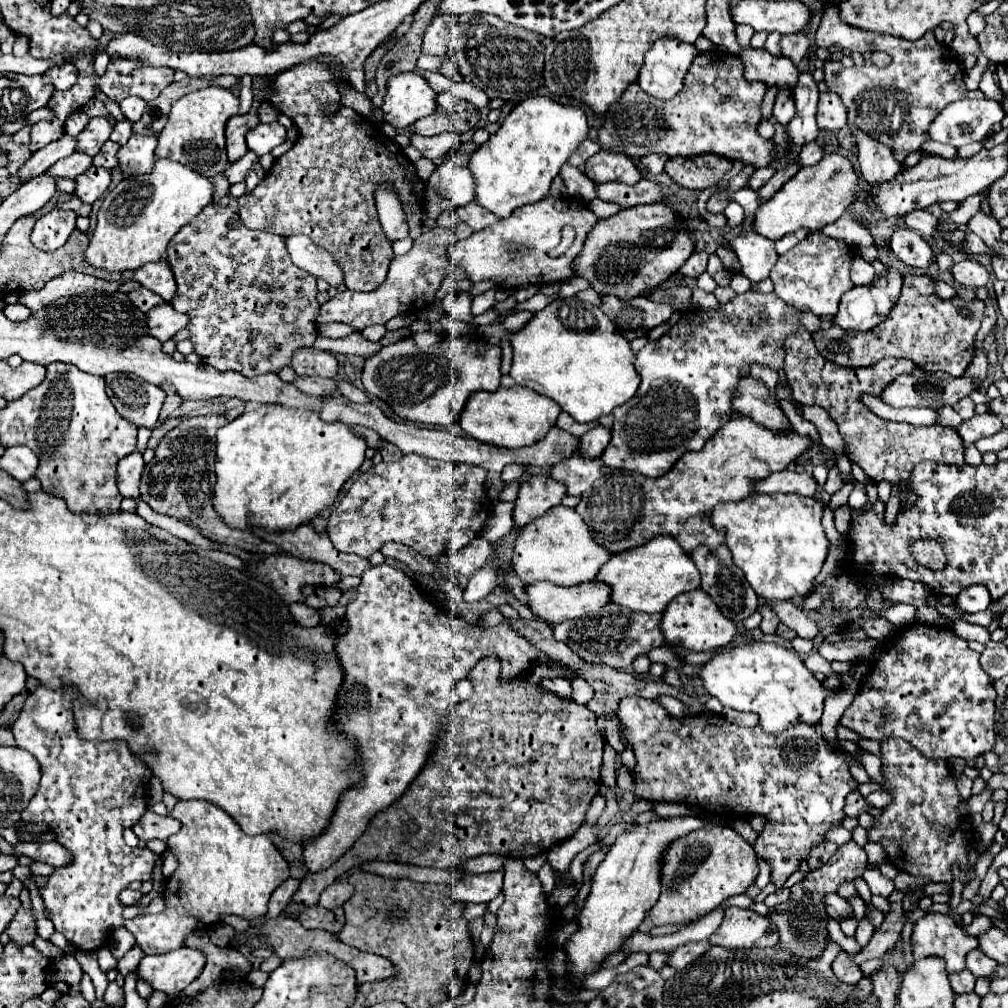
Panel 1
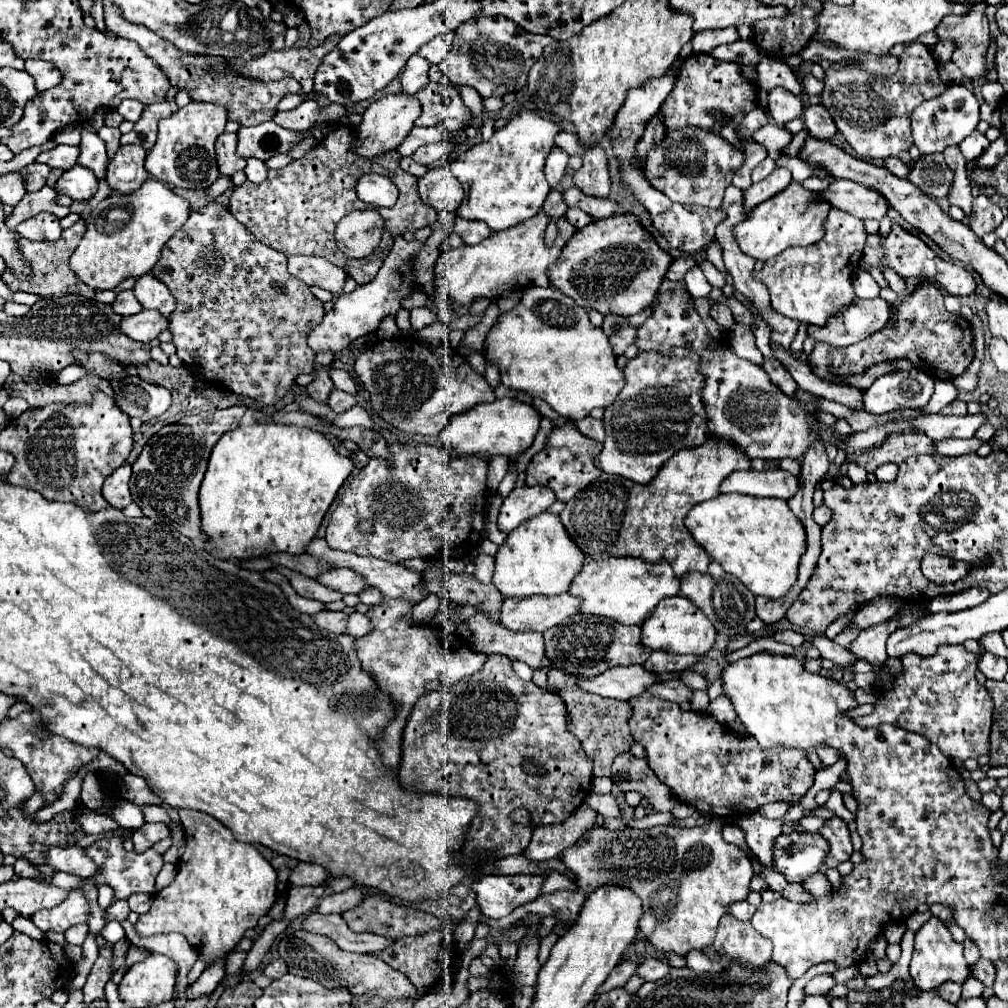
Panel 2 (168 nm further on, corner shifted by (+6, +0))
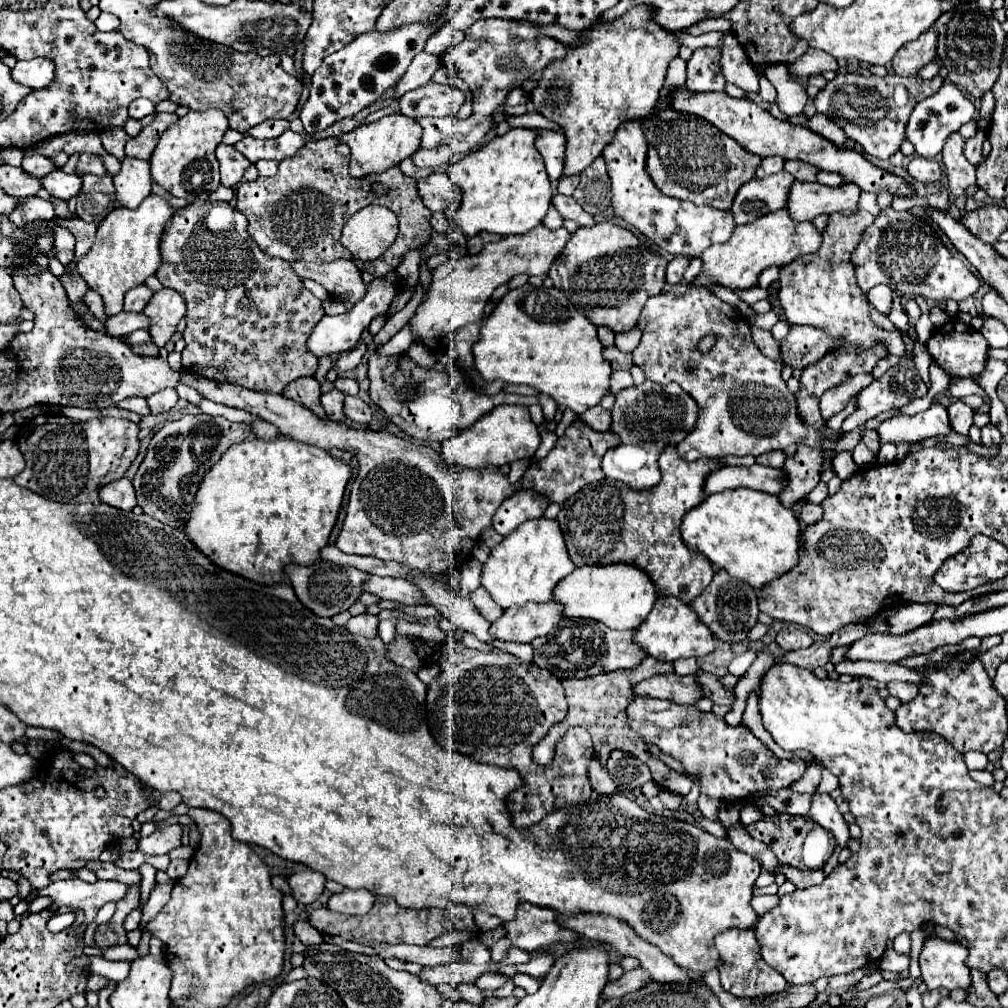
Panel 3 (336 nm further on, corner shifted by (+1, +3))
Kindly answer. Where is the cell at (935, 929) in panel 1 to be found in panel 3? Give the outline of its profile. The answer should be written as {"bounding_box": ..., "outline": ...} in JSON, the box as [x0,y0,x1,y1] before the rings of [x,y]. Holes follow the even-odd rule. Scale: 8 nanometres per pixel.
{"bounding_box":[920,936,970,990],"outline":[[[930,936],[924,940],[920,952],[922,982],[928,990],[934,988],[962,988],[970,986],[970,968],[966,966],[968,950],[954,940],[944,940],[940,936]]]}

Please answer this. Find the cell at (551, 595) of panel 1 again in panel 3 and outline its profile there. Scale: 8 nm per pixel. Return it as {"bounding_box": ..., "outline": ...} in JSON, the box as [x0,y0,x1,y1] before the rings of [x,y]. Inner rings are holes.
{"bounding_box":[490,600,562,644],"outline":[[[556,600],[538,604],[526,602],[520,606],[510,606],[504,614],[490,626],[494,638],[502,642],[522,642],[530,644],[534,638],[550,634],[562,620],[562,604]]]}

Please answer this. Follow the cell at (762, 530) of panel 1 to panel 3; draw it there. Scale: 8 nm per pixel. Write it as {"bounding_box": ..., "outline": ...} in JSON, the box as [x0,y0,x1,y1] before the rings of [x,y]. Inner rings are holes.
{"bounding_box":[680,488,800,590],"outline":[[[752,488],[710,494],[684,516],[680,532],[688,548],[702,552],[714,566],[748,582],[754,590],[784,576],[800,560],[800,524],[794,510],[784,508],[778,496]]]}

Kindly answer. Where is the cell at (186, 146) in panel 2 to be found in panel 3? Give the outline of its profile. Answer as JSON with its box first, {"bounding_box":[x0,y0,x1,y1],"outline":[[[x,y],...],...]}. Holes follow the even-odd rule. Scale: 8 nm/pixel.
{"bounding_box":[150,108,228,200],"outline":[[[210,108],[204,112],[190,110],[162,134],[150,158],[152,178],[174,196],[182,196],[188,200],[206,198],[220,186],[218,160],[214,156],[214,150],[222,142],[226,130],[228,130],[228,118],[222,110],[218,108]]]}

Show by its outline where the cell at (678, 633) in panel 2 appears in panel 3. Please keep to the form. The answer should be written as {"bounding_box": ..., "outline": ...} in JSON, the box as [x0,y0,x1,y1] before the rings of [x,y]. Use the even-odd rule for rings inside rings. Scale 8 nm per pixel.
{"bounding_box":[634,596,714,662],"outline":[[[660,596],[656,600],[648,618],[636,628],[634,642],[642,646],[648,656],[654,656],[658,660],[668,660],[668,662],[674,662],[678,658],[690,658],[690,656],[700,658],[714,652],[712,630],[704,622],[700,622],[700,618],[690,608],[690,604],[672,596]]]}

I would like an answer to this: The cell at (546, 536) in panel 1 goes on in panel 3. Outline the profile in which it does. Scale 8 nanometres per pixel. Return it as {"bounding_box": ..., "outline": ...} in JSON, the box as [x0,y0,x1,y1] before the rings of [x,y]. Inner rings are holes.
{"bounding_box":[482,516,576,608],"outline":[[[542,516],[524,522],[492,548],[490,558],[482,568],[482,586],[502,608],[524,604],[528,600],[548,602],[554,594],[554,586],[572,570],[576,570],[576,564],[568,554],[558,522]]]}

